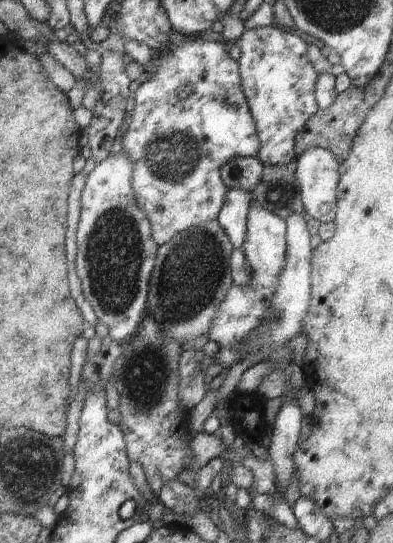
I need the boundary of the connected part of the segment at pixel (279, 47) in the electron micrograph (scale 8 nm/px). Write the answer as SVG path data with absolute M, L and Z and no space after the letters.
M276 23L267 27L255 27L245 30L242 36L235 41L240 48L240 58L237 60L240 69L241 85L243 93L252 113L261 149L256 158L260 159L264 166L280 166L295 162L295 138L298 131L307 123L307 120L318 112L319 106L315 97L315 88L318 74L308 59L308 45L295 35L291 29L278 28Z

